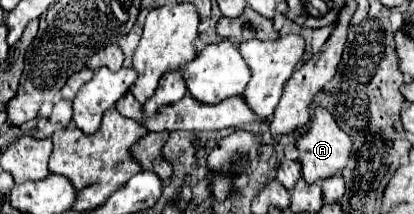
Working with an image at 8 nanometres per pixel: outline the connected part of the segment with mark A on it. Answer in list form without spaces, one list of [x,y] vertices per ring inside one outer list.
[[[317,107],[313,117],[311,117],[311,125],[309,131],[299,137],[297,141],[297,149],[301,153],[301,167],[303,167],[303,179],[307,183],[317,183],[317,181],[325,181],[329,177],[335,177],[337,173],[341,173],[341,169],[345,169],[347,161],[351,159],[351,151],[353,151],[353,141],[349,139],[347,133],[343,133],[339,129],[339,125],[335,123],[335,119],[331,117],[331,113],[323,107]]]

